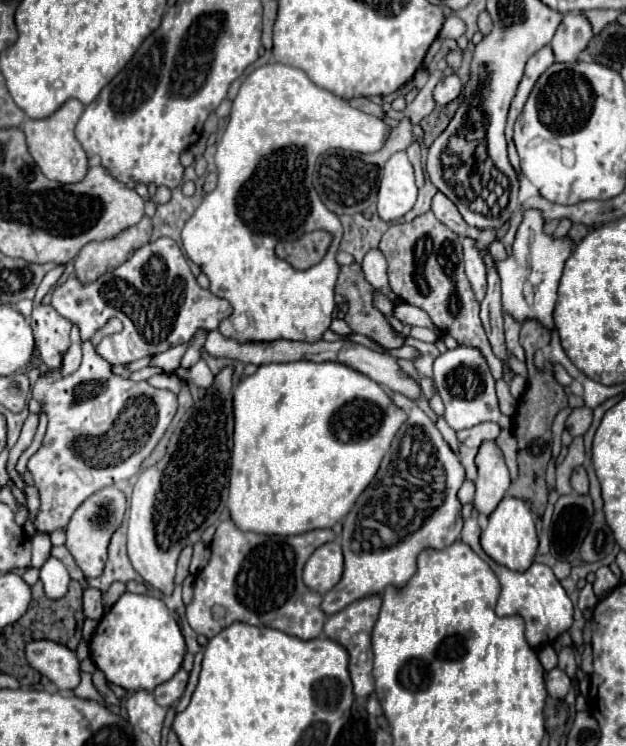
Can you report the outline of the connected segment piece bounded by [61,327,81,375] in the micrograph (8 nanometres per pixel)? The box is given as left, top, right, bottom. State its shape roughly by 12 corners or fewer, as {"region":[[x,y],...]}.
{"region":[[71,331],[71,347],[61,373],[71,375],[81,363],[81,337]]}

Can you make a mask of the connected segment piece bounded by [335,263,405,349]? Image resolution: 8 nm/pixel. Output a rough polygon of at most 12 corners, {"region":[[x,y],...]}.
{"region":[[359,263],[341,267],[335,293],[349,303],[347,325],[385,349],[401,347],[373,305],[375,287]]}

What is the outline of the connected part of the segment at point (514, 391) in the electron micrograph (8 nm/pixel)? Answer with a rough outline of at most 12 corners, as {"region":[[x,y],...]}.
{"region":[[513,375],[511,395],[519,399],[527,389],[527,379]]}

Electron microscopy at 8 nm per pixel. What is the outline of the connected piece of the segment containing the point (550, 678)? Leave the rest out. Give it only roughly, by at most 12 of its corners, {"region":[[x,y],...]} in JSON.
{"region":[[553,669],[547,675],[547,693],[563,699],[571,687],[571,679]]}

